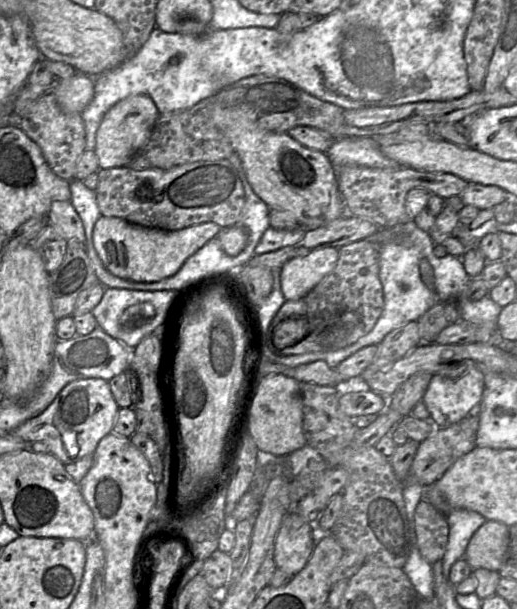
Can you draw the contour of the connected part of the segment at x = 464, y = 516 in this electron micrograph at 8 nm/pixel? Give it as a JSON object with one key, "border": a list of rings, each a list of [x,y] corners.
{"border":[[[453,508],[446,517],[449,538],[443,557],[442,573],[448,580],[452,565],[464,558],[472,536],[487,520],[480,513],[463,508]]]}

